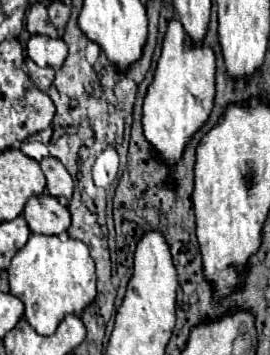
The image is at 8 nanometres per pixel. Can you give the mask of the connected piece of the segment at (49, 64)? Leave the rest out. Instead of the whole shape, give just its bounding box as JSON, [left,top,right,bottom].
[27,34,67,70]

